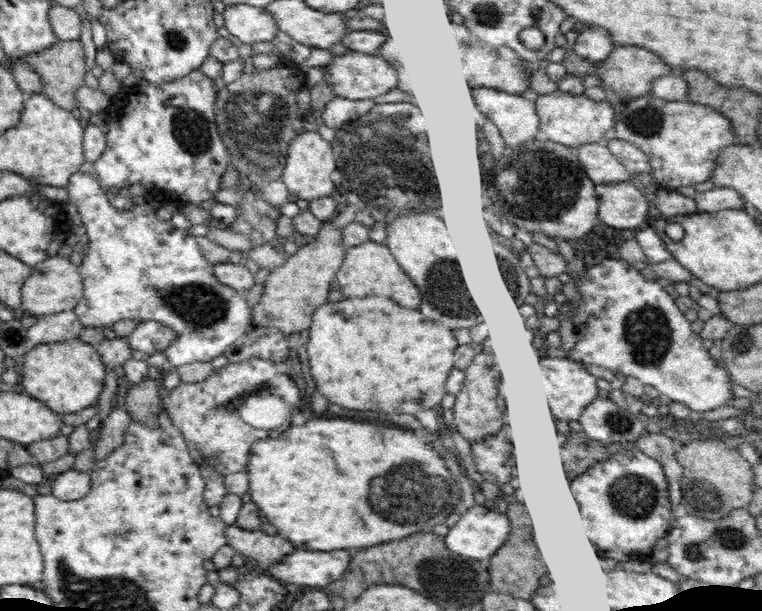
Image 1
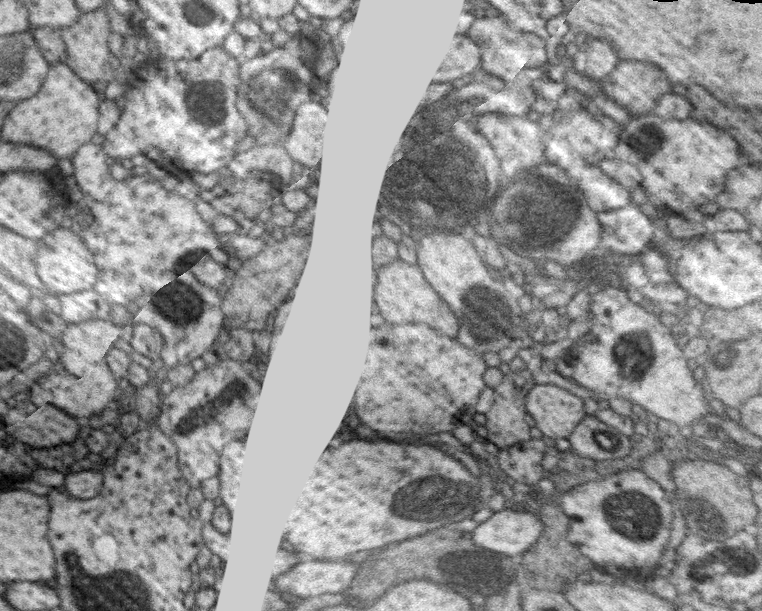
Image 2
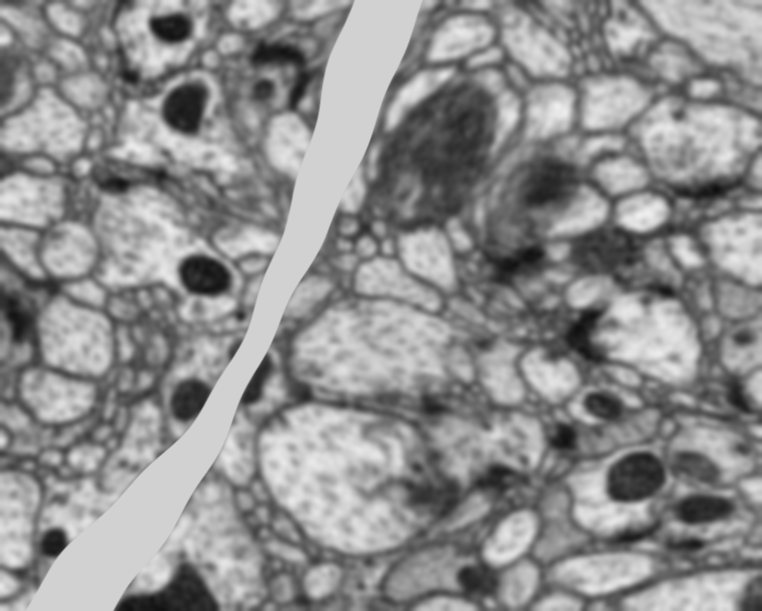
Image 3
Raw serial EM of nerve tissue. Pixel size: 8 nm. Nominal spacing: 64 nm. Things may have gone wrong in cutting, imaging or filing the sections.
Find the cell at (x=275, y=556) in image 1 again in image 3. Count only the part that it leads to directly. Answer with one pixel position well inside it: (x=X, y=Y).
(x=270, y=546)

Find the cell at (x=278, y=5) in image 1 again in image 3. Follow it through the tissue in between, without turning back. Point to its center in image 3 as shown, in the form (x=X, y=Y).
(x=311, y=1)

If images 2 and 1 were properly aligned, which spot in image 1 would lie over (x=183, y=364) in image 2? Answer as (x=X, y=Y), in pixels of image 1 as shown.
(x=194, y=358)

